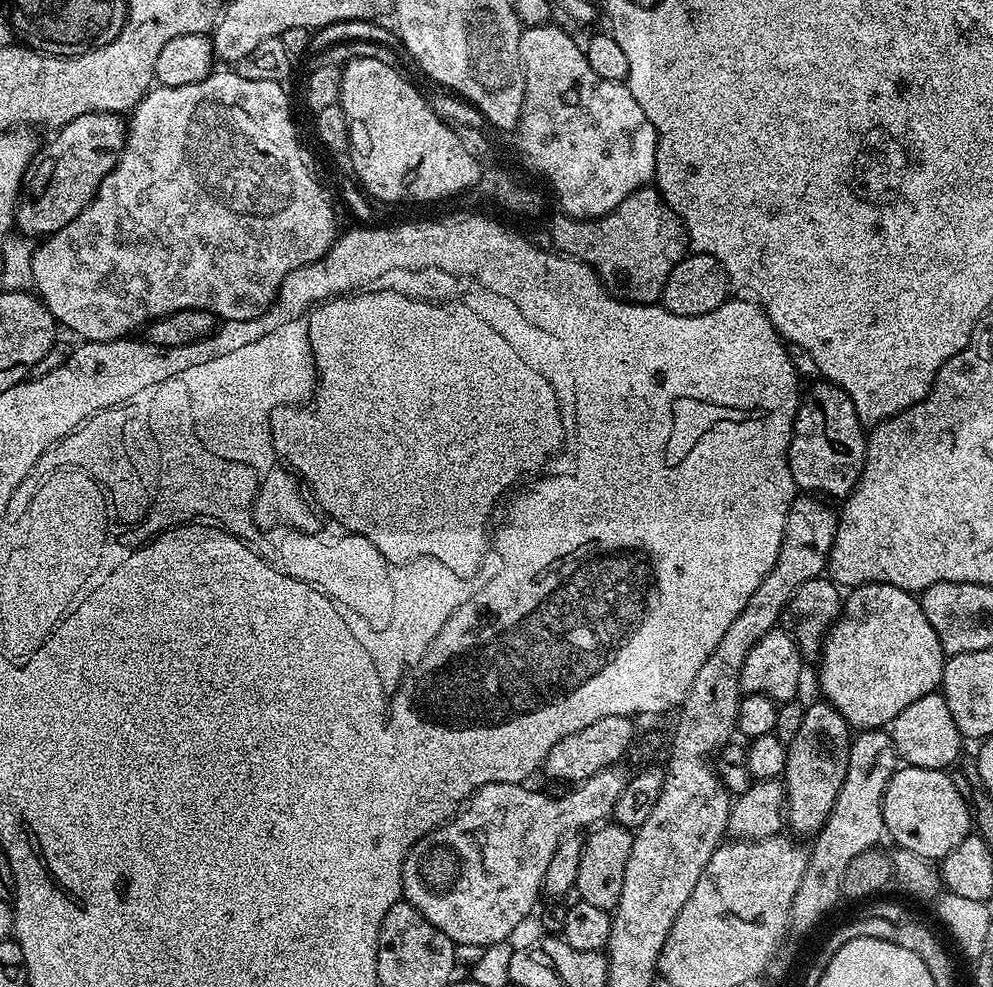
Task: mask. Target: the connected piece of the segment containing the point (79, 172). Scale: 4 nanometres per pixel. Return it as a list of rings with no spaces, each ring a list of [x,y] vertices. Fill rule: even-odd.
[[[115,112],[82,114],[62,125],[48,148],[41,147],[37,151],[31,169],[24,175],[20,199],[16,201],[15,227],[29,238],[47,238],[78,218],[96,197],[106,174],[120,161],[127,134],[125,117]]]

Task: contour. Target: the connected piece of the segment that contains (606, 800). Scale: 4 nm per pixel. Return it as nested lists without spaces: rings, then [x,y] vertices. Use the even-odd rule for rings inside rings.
[[[613,766],[602,770],[598,774],[594,774],[588,780],[583,781],[577,790],[569,791],[568,795],[562,798],[554,798],[547,796],[543,790],[536,792],[532,788],[524,788],[523,783],[518,784],[483,784],[481,788],[473,793],[470,800],[467,801],[457,811],[456,815],[446,824],[439,825],[432,829],[427,836],[422,837],[413,848],[408,851],[408,856],[404,859],[404,870],[402,872],[402,893],[403,899],[409,904],[414,905],[418,911],[425,916],[434,926],[438,926],[438,930],[442,930],[442,934],[446,934],[457,945],[462,943],[470,943],[475,946],[484,948],[491,944],[502,943],[509,939],[511,932],[527,918],[532,912],[532,907],[536,904],[536,899],[542,896],[544,887],[544,875],[546,874],[546,865],[550,862],[550,857],[554,855],[554,850],[558,850],[560,840],[569,830],[584,830],[589,826],[599,825],[601,822],[607,821],[612,814],[612,808],[616,805],[618,794],[622,794],[622,790],[626,790],[630,779],[629,773],[624,773],[620,766]]]

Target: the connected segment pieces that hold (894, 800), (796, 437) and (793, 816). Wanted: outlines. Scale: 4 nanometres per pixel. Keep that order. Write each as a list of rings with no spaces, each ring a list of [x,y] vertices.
[[[897,767],[886,786],[882,814],[885,833],[892,835],[901,849],[927,862],[943,860],[974,828],[973,811],[965,793],[954,786],[952,776],[944,770]]]
[[[823,378],[809,383],[796,408],[788,447],[788,465],[797,489],[804,494],[843,501],[856,488],[867,445],[865,425],[846,390]]]
[[[820,698],[817,701],[817,704],[809,703],[805,707],[802,727],[786,744],[788,757],[782,777],[786,793],[786,824],[789,829],[793,828],[791,831],[797,837],[811,837],[826,822],[846,778],[848,755],[854,739],[846,718],[842,718],[827,700]]]

